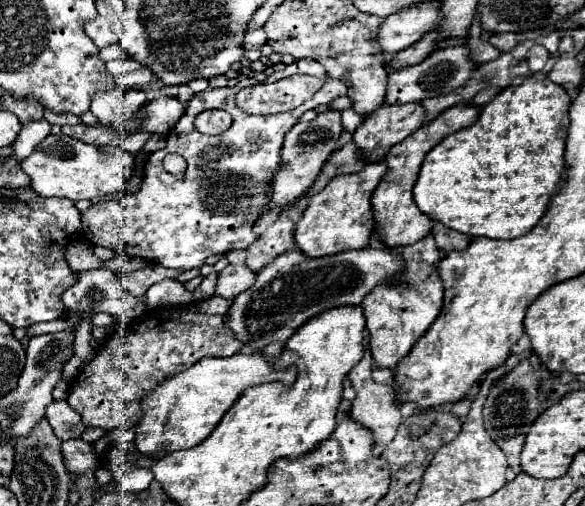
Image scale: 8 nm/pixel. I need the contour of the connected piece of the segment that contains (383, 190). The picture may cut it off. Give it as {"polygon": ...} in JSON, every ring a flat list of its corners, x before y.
{"polygon":[[459,103,453,105,449,109,445,109,439,117,435,117,433,121,425,123,421,129,417,129,413,135,409,135,401,145,393,145,391,151,385,155,385,163,387,163,387,173,381,179,379,187,375,189,373,197,371,197,371,205,375,211,375,223,377,223,377,237,385,247,399,247,399,245,413,245,415,241,421,241,423,237,429,235,433,221,421,213,421,209,415,205,413,201,413,185,419,177,419,167,425,159,425,155,439,143,443,141,447,135,469,127,473,121,477,121,481,107,475,107,471,103]]}

